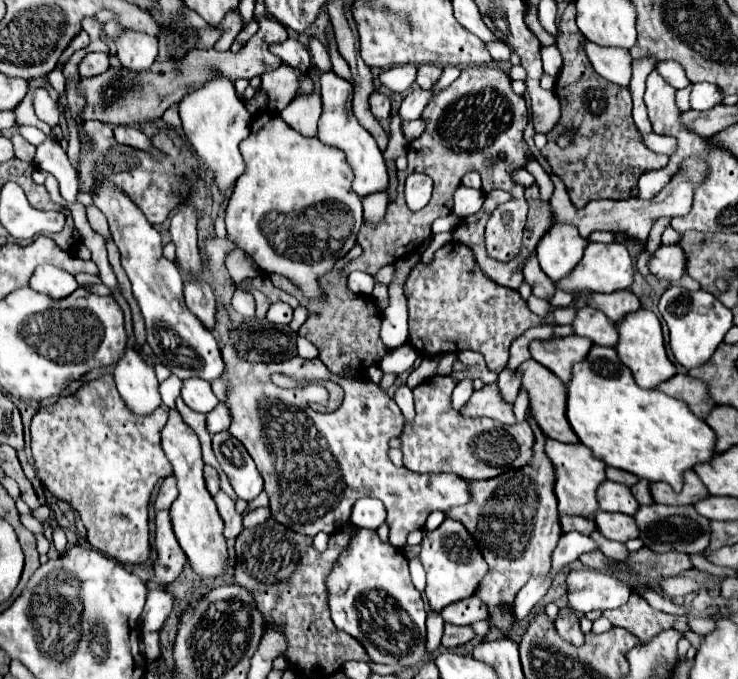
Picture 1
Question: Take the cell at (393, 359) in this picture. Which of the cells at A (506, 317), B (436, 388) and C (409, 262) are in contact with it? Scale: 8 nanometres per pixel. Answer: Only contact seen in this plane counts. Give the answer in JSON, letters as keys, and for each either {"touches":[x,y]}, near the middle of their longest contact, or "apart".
{"A":{"touches":[414,347]},"B":"apart","C":{"touches":[398,345]}}

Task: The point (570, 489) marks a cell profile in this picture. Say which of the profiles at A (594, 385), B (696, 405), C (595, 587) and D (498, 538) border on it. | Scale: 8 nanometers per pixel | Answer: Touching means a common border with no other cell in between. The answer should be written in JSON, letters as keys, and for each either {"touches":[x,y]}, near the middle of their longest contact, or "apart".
{"A":{"touches":[593,454]},"B":"apart","C":"apart","D":{"touches":[554,476]}}

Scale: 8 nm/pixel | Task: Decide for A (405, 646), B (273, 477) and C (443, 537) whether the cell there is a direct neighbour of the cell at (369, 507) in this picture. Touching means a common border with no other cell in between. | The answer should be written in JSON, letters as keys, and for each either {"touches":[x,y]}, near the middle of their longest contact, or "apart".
{"A":{"touches":[368,529]},"B":{"touches":[373,497]},"C":"apart"}

